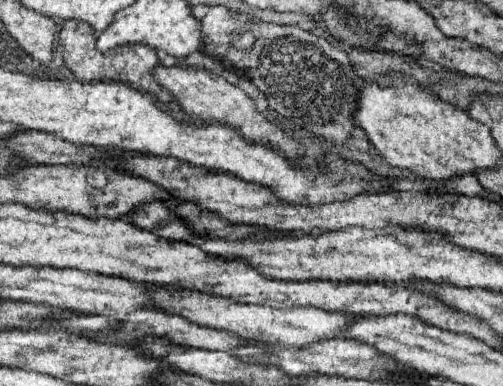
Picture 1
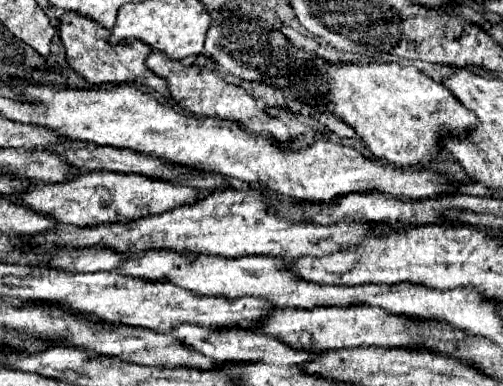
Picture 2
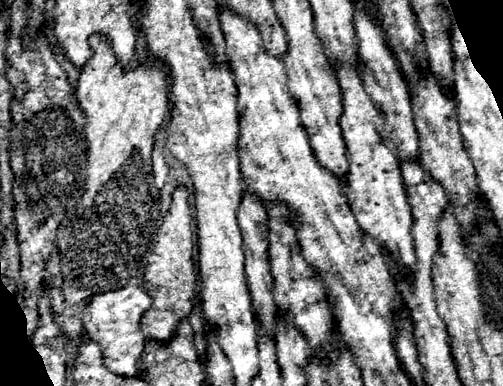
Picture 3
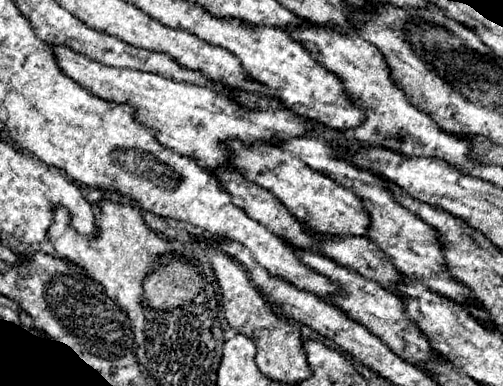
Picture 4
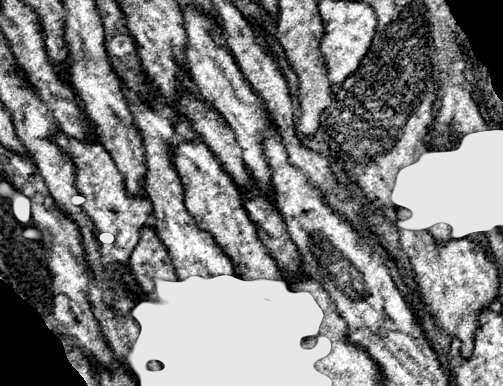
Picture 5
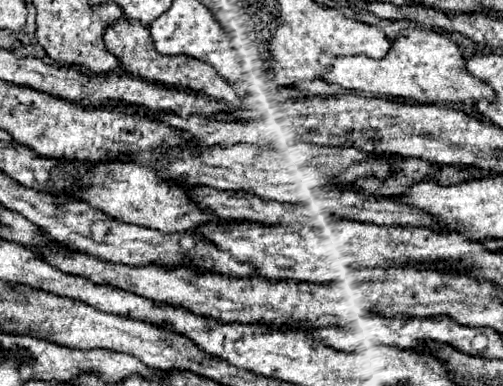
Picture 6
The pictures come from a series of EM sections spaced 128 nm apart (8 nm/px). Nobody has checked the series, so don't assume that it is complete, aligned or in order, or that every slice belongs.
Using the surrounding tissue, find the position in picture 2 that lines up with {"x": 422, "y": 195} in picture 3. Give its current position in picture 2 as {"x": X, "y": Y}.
{"x": 191, "y": 353}

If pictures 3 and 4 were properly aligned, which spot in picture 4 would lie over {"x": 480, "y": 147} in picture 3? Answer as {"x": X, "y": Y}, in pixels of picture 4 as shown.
{"x": 380, "y": 0}

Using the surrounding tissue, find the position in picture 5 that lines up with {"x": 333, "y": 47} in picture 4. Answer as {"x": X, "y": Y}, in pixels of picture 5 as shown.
{"x": 112, "y": 285}

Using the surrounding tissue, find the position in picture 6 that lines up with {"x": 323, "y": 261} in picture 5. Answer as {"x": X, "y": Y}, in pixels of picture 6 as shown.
{"x": 346, "y": 170}

